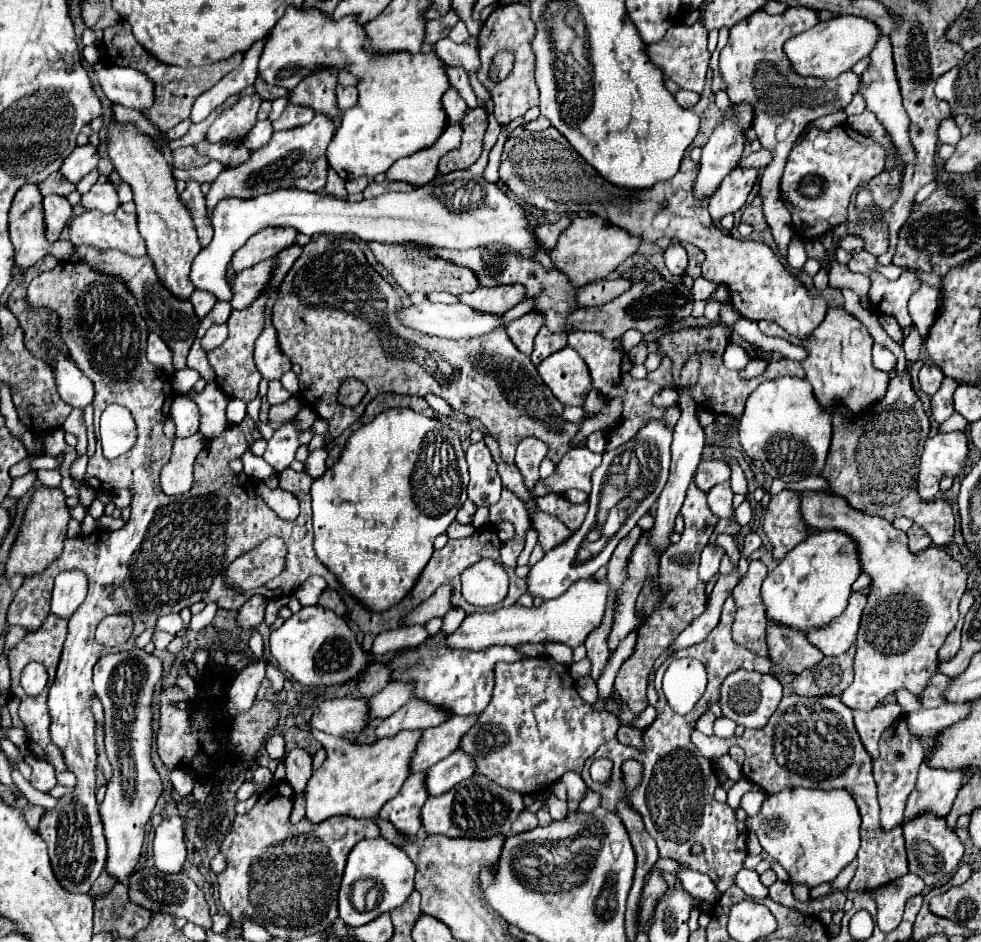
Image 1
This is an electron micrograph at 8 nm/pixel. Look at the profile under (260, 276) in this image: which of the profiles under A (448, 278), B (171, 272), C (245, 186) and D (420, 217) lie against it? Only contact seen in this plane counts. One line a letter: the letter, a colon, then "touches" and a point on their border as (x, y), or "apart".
A: apart
B: apart
C: apart
D: touches (230, 287)

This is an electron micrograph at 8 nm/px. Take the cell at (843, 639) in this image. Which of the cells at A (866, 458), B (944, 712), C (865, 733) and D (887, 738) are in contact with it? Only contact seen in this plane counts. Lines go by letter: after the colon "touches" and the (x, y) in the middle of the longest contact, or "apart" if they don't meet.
A: apart
B: apart
C: apart
D: apart

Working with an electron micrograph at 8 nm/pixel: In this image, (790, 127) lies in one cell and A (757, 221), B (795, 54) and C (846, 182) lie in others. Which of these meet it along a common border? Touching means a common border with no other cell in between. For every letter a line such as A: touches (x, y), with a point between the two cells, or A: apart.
A: touches (763, 212)
B: touches (796, 72)
C: touches (780, 192)

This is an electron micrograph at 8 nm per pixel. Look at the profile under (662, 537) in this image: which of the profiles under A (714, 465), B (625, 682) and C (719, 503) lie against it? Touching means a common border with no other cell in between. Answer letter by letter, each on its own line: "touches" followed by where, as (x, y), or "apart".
A: touches (695, 470)
B: touches (684, 498)
C: apart

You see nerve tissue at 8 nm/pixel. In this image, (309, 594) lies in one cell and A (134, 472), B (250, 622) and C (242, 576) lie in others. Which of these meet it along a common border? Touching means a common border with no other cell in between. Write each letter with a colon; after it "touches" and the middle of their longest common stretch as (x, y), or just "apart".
A: touches (309, 578)
B: apart
C: apart

